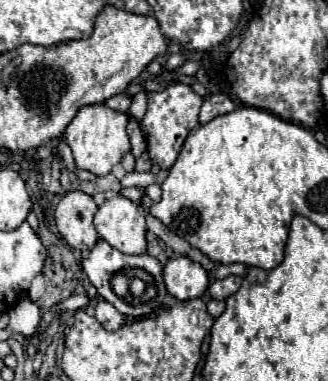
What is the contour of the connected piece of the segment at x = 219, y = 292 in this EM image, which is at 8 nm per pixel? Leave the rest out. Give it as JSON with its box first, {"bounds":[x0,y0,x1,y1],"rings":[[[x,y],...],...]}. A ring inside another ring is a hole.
{"bounds":[209,275,243,299],"rings":[[[229,275],[229,277],[221,279],[221,281],[213,281],[209,285],[209,293],[211,293],[213,299],[227,299],[229,295],[233,295],[241,287],[241,281],[243,281],[243,277]]]}

